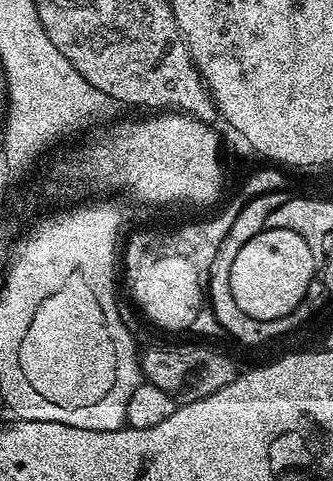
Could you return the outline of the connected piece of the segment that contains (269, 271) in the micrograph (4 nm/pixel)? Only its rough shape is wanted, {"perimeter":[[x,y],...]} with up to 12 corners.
{"perimeter":[[263,228],[233,260],[255,320],[301,305],[317,264],[300,234]]}

